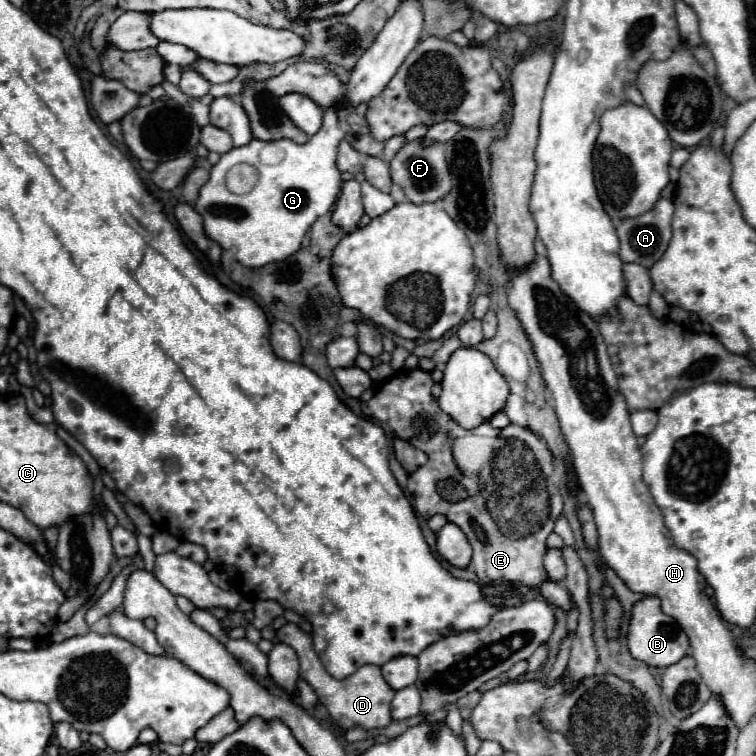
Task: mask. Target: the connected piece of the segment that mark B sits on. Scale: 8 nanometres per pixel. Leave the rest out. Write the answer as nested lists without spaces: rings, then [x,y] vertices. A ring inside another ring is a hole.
[[[647,596],[633,606],[627,642],[629,642],[629,650],[631,650],[633,658],[637,658],[653,668],[667,668],[667,666],[679,662],[689,650],[689,640],[685,636],[685,632],[679,628],[679,624],[673,618],[663,614],[661,602],[655,596]]]

